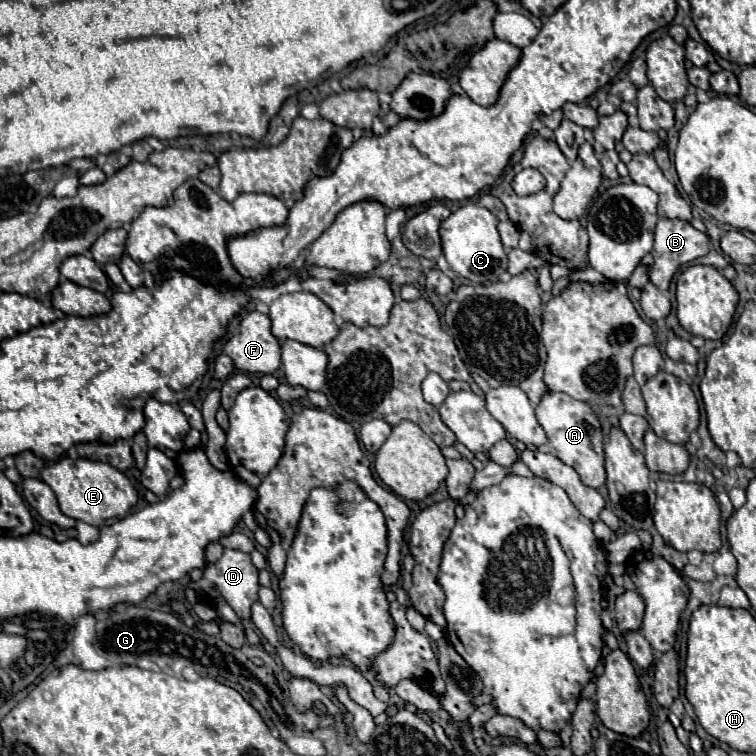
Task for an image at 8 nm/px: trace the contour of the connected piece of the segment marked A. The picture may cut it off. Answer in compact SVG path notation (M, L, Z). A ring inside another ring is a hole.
M550 392L536 406L536 418L542 424L550 444L556 448L556 456L578 472L582 484L590 488L600 488L606 482L604 432L602 432L600 420L594 414L594 410L586 402L574 400L568 394Z

